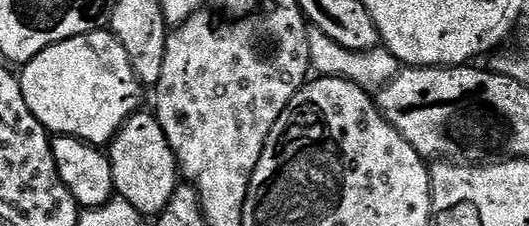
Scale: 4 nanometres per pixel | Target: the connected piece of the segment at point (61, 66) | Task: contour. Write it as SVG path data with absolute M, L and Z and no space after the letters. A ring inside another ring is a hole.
M107 30L86 32L49 46L22 65L19 85L29 110L48 133L72 136L96 146L110 145L115 135L123 129L124 122L140 111L139 99L144 92L129 62L129 54L125 54L125 46L121 46L121 42L117 42L117 38Z

